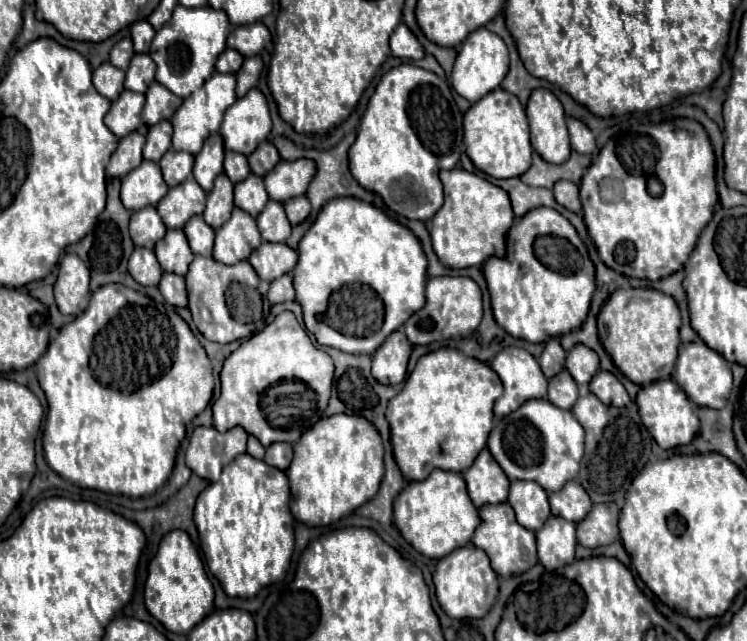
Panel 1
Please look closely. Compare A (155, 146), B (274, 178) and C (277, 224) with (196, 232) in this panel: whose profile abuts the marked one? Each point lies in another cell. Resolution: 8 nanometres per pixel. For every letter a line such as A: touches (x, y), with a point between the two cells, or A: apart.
A: apart
B: apart
C: apart

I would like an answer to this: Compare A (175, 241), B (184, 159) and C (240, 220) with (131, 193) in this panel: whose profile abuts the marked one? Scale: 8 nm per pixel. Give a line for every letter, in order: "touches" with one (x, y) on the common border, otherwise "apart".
A: apart
B: touches (162, 177)
C: apart

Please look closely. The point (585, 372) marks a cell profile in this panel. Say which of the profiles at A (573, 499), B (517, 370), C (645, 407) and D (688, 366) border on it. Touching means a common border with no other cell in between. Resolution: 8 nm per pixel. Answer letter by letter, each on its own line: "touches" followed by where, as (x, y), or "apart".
A: apart
B: apart
C: apart
D: apart

